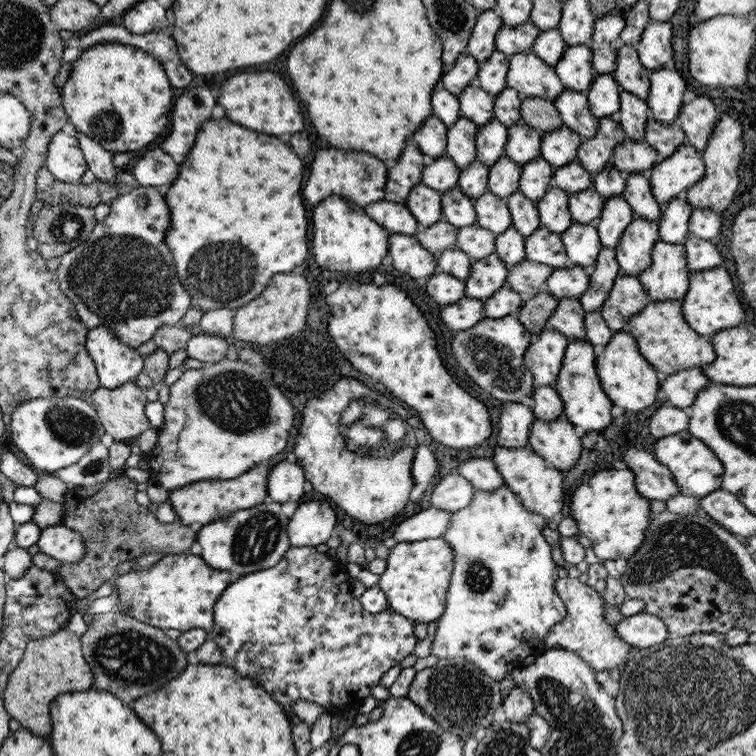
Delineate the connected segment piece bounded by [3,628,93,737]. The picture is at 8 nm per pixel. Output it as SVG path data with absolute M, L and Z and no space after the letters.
M67 628L51 636L31 640L25 645L23 655L9 674L3 690L3 707L10 717L19 722L19 729L29 730L35 736L47 737L51 733L49 704L55 696L67 692L92 688L93 675L81 653L79 637Z

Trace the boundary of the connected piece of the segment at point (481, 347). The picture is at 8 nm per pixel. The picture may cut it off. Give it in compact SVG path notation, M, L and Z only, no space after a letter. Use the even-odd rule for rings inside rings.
M515 315L503 318L483 318L467 330L453 332L451 352L458 366L463 368L477 386L497 400L520 403L533 392L533 375L523 363L523 354L531 344L531 333L519 323Z

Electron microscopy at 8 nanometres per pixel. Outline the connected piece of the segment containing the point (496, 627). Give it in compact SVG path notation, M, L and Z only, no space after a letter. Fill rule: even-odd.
M505 484L501 488L495 488L495 492L485 492L485 490L474 489L471 502L451 513L449 516L449 526L445 528L445 532L439 537L443 537L447 541L447 546L453 551L453 568L451 568L451 576L446 589L446 598L442 616L436 621L434 638L431 644L431 655L439 659L460 657L467 660L470 664L475 664L475 667L483 670L489 678L498 682L503 680L507 674L518 667L522 667L522 660L527 656L537 656L545 652L544 637L550 629L558 624L566 616L566 611L562 601L555 593L555 580L557 580L558 565L551 559L550 547L551 543L543 538L543 527L547 526L547 519L541 514L535 514L531 510L523 507L519 499L510 491Z

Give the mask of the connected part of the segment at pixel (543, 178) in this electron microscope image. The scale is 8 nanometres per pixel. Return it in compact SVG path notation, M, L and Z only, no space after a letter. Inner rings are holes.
M541 158L527 162L521 166L518 191L533 203L541 201L551 186L552 172L553 167Z

